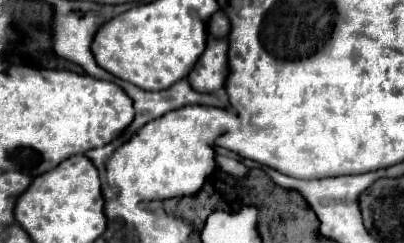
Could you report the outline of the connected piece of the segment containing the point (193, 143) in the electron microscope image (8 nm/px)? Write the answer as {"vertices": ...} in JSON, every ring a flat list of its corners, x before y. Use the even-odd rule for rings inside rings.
{"vertices":[[185,105,169,111,157,121,149,121,133,139,113,151,107,161,107,175,113,177,117,189,131,189,143,201,195,195,215,169,213,141,225,131,231,131,231,125,233,115,229,109]]}

